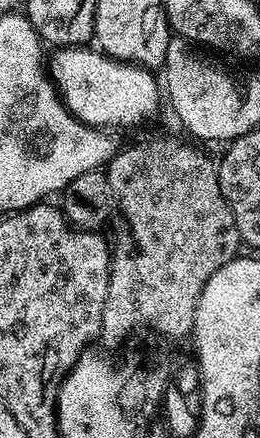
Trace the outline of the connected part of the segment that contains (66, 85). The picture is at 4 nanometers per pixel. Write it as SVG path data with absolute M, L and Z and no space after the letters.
M95 47L57 48L51 53L46 67L70 114L91 128L132 128L135 124L146 123L160 108L162 84L155 71L114 60Z

